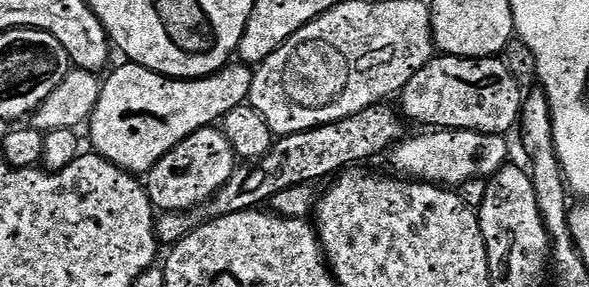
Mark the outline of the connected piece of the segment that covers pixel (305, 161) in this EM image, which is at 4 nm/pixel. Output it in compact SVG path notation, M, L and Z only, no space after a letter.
M391 104L370 106L348 118L318 126L312 130L302 130L296 134L284 134L272 141L271 149L261 158L243 160L235 167L226 184L215 193L214 198L205 207L208 219L236 214L242 210L253 210L270 203L277 192L285 188L319 184L322 178L330 179L346 171L354 162L363 162L366 158L386 155L397 142L403 141L404 119L400 111Z

